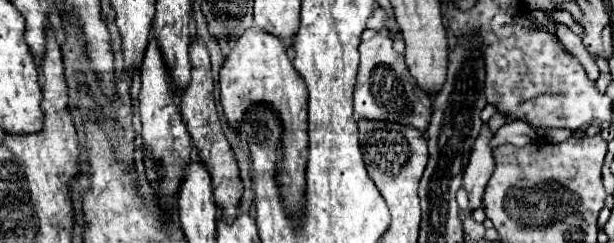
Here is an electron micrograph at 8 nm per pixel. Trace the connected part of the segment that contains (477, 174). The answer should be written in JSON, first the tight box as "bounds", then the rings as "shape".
{"bounds":[462,123,494,211],"shape":[[[484,123],[482,131],[474,143],[470,163],[464,171],[464,183],[462,183],[470,197],[470,211],[482,205],[482,195],[484,195],[486,183],[494,171],[494,157],[492,157],[490,141],[492,141],[492,133],[490,133],[488,123]]]}

